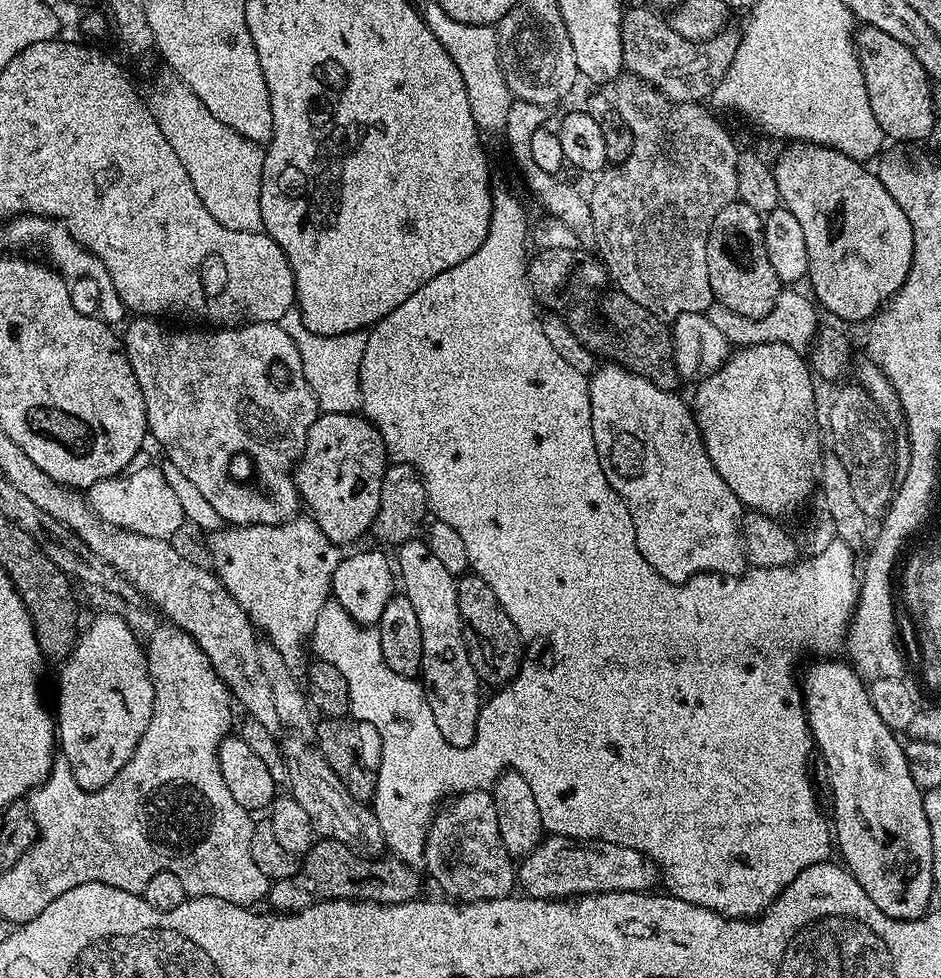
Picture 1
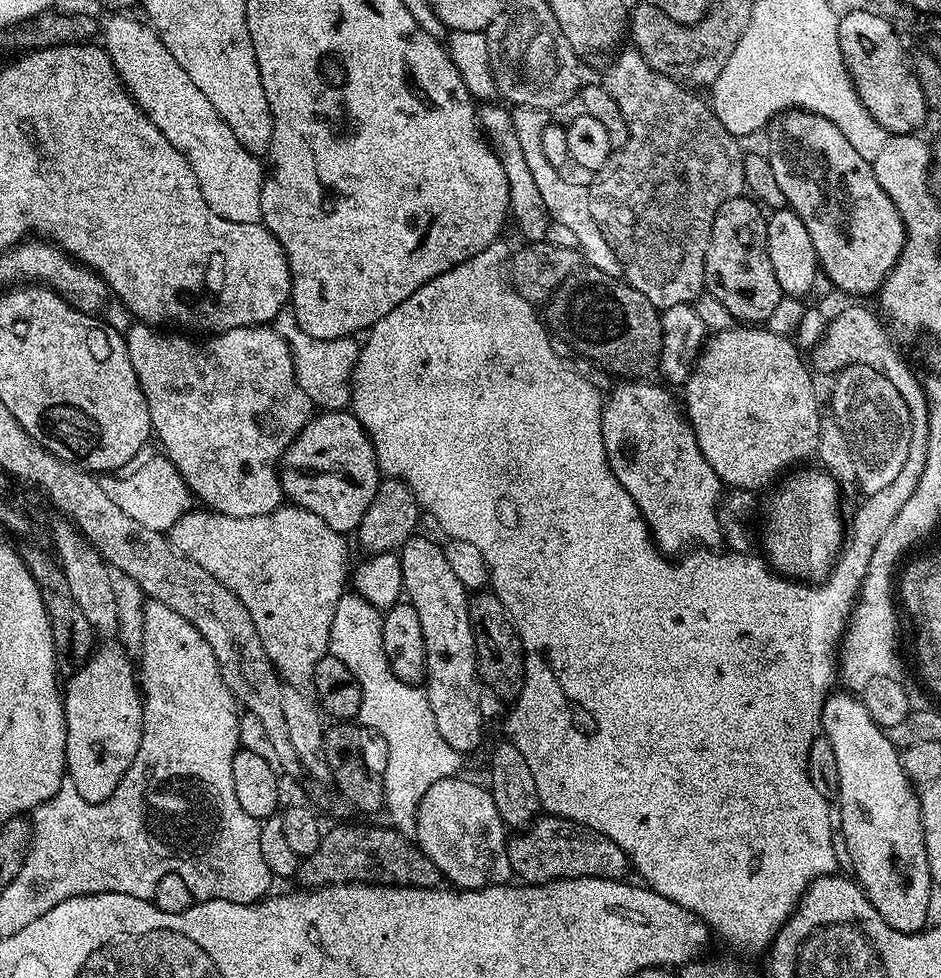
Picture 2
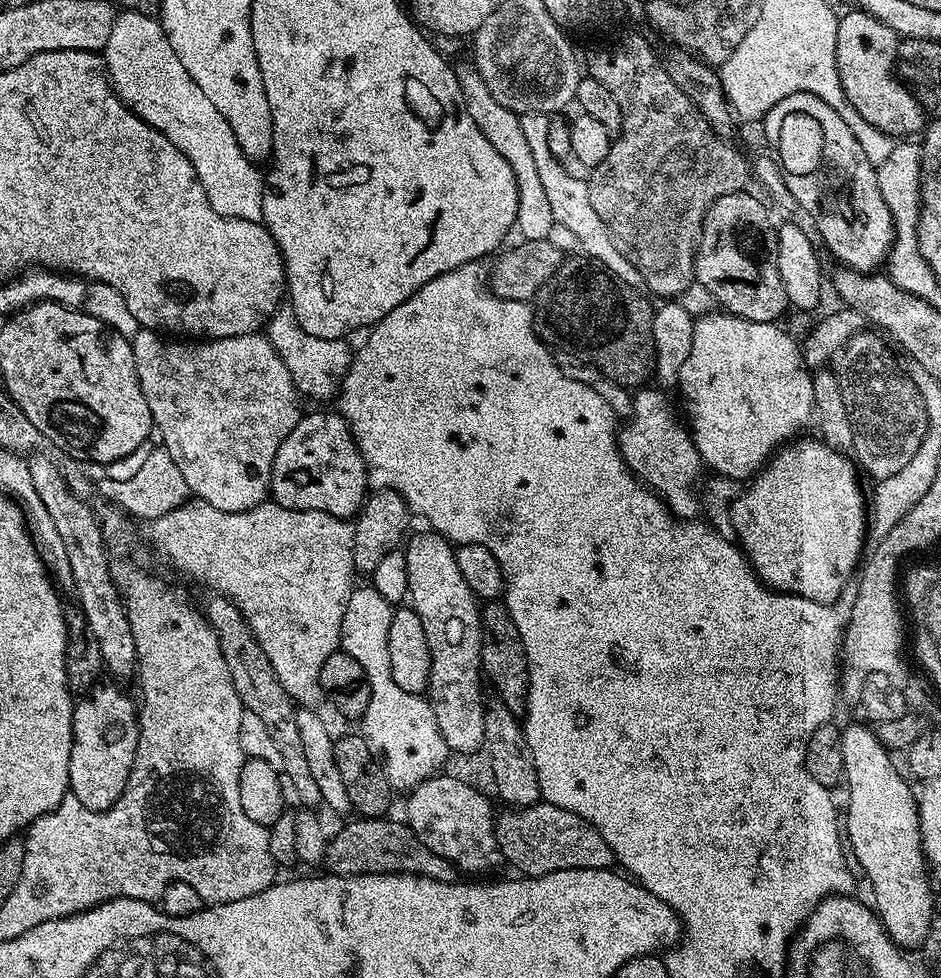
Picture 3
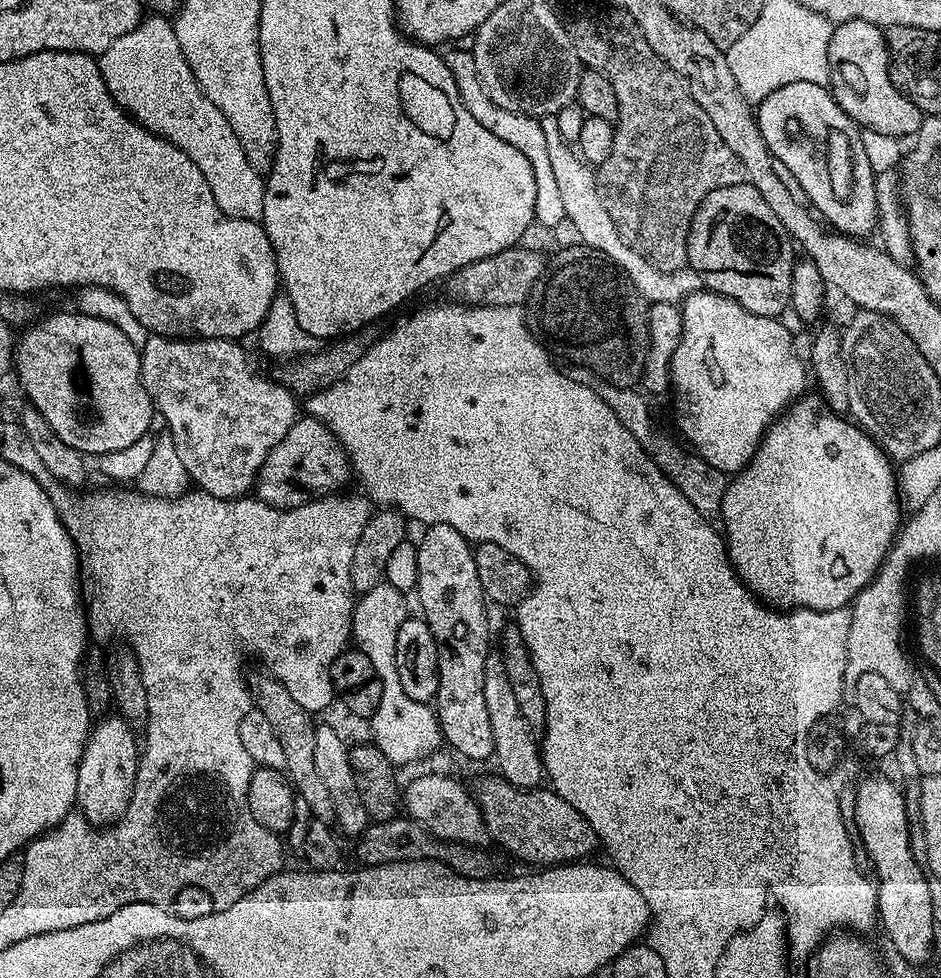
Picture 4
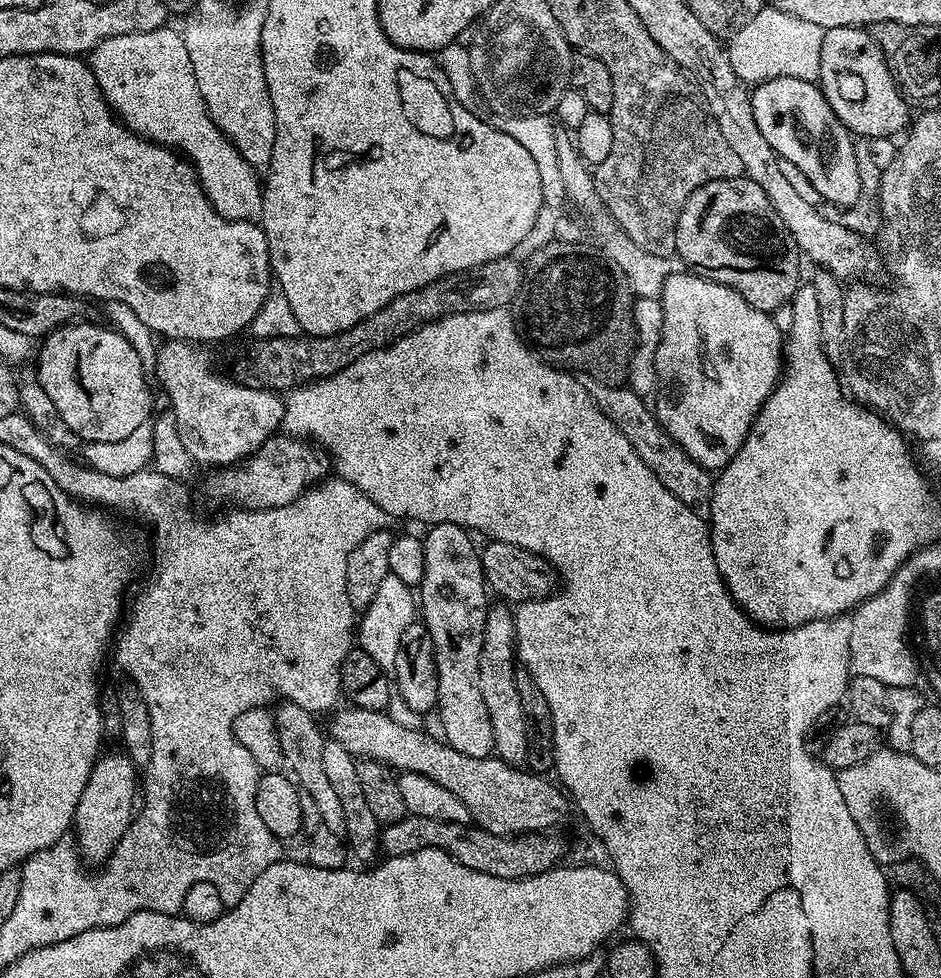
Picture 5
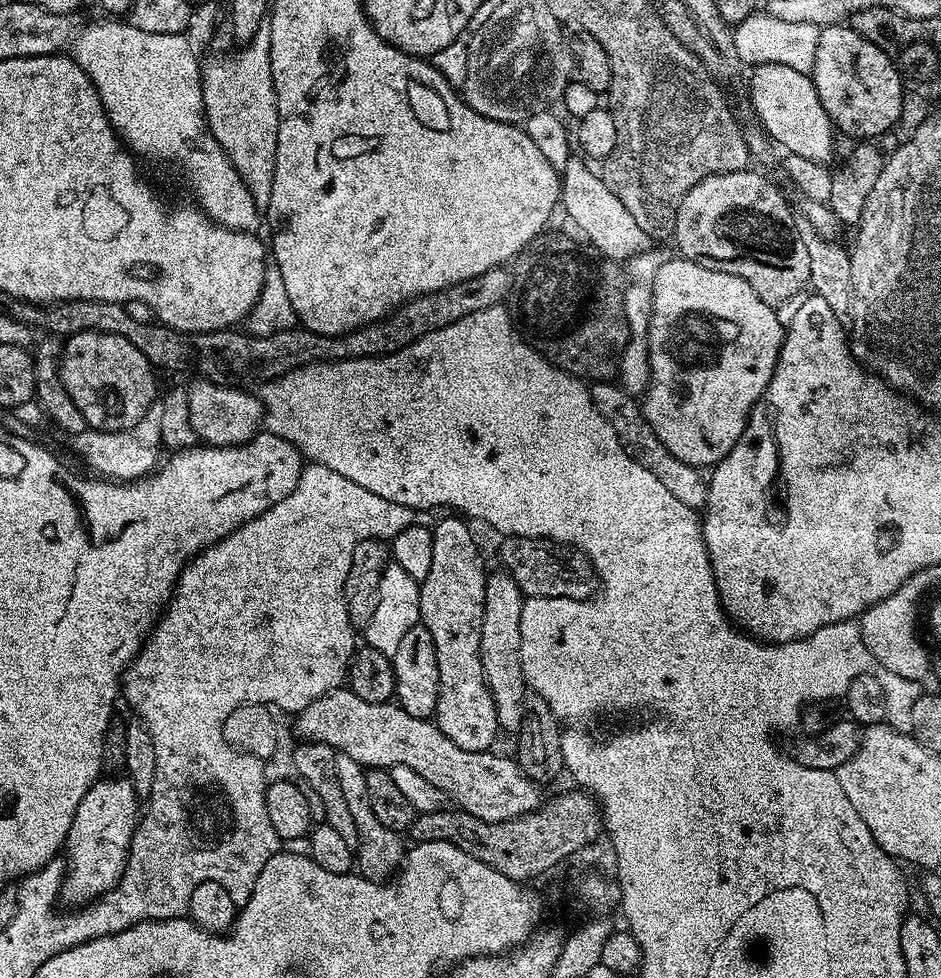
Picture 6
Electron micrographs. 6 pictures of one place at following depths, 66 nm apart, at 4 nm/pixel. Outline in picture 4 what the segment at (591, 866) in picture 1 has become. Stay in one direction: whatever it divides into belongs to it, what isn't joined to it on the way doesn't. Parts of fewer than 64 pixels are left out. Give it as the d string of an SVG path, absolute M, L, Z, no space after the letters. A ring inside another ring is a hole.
M493 774L474 788L480 813L484 815L484 824L488 827L488 835L497 840L506 851L532 866L555 866L583 861L598 848L596 832L551 787L515 788L508 780Z

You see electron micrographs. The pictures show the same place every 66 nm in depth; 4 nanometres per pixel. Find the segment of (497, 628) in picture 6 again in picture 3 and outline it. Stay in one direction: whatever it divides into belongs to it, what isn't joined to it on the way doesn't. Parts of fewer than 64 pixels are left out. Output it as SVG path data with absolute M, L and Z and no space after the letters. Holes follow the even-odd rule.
M499 702L487 705L484 721L484 748L488 752L488 764L492 767L492 780L496 783L496 792L505 800L505 805L513 809L528 808L540 800L538 774L534 770L534 758L528 749L524 729L511 707Z

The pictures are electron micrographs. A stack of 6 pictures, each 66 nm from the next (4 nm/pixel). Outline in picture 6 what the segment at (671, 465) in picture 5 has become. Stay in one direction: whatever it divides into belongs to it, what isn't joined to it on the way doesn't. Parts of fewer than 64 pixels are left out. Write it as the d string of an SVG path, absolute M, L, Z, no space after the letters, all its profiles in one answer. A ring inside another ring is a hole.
M612 382L595 383L590 391L595 408L610 422L610 426L613 426L614 432L618 434L625 450L634 460L654 474L658 482L662 483L662 486L670 494L673 494L678 502L697 510L701 509L707 500L707 481L703 473L674 457L670 450L666 450L662 446L661 440L654 434L653 428L649 426L649 422L644 416L643 407L637 397L629 395L627 391Z

